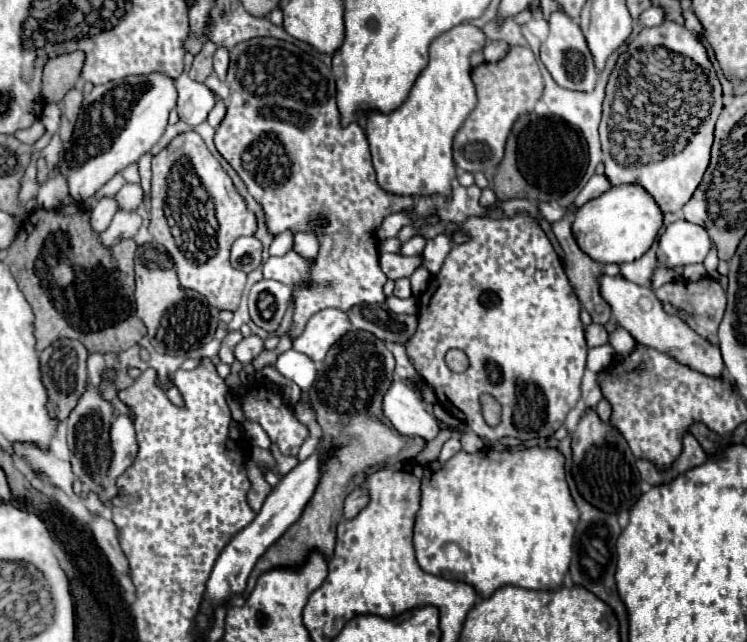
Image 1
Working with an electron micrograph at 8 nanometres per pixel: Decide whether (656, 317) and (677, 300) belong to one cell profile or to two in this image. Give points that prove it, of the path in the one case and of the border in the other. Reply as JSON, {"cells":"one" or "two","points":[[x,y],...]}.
{"cells":"two","points":[[654,290],[663,309],[671,315],[676,315]]}

